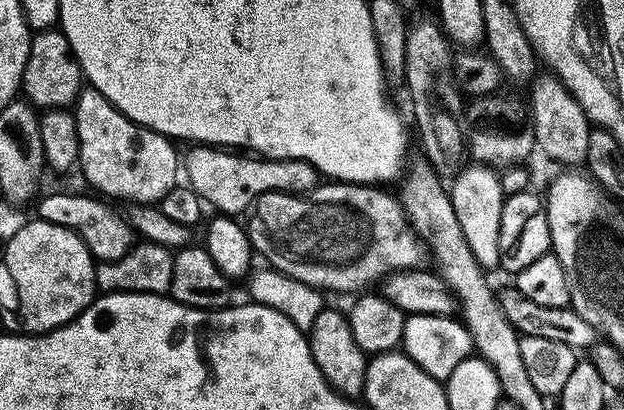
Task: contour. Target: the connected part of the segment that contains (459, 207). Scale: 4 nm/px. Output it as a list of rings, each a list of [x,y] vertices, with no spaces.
[[[466,164],[458,174],[452,175],[448,191],[459,228],[463,228],[463,240],[467,240],[467,248],[471,248],[475,260],[483,268],[500,267],[499,216],[503,216],[503,204],[507,197],[501,187],[500,173],[486,164]]]

